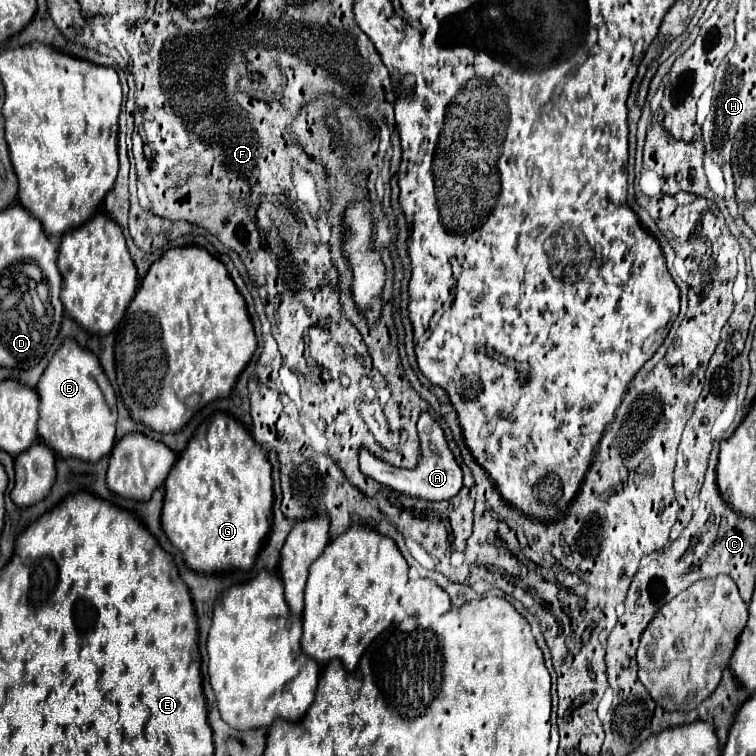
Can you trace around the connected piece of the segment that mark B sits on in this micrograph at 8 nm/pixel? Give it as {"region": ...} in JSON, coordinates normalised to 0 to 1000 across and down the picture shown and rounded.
{"region":[[[86,448],[57,491],[46,517],[54,528],[52,581],[65,594],[81,604],[99,604],[118,612],[128,612],[147,599],[155,560],[152,517],[120,464],[110,462],[99,448]]]}

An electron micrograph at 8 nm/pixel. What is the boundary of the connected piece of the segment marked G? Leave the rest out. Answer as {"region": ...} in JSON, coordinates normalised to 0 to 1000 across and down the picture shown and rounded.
{"region":[[[295,546],[292,557],[282,552],[258,570],[247,594],[221,628],[213,697],[224,716],[242,731],[247,750],[261,758],[284,758],[306,750],[332,753],[358,700],[358,671],[361,636],[353,597],[335,583],[329,570],[311,552]]]}

